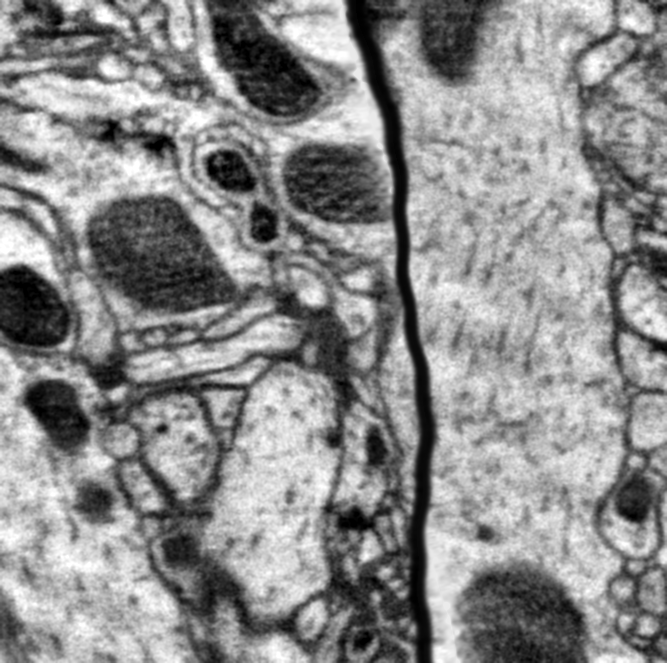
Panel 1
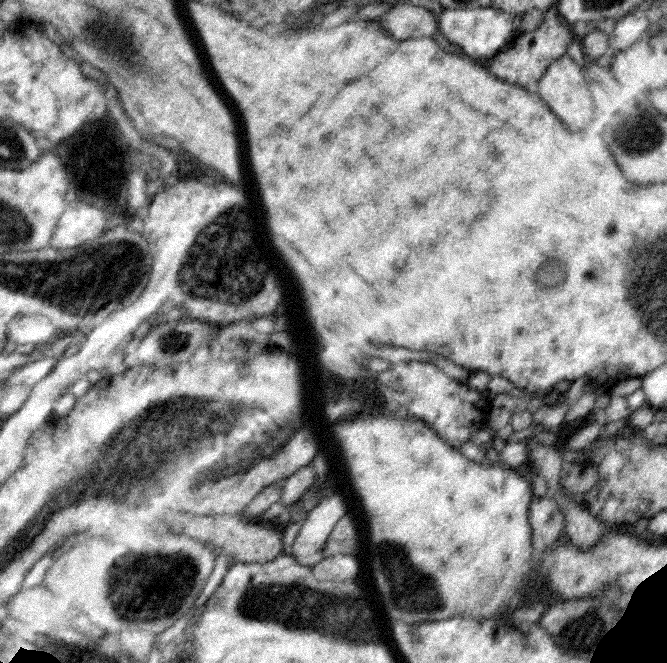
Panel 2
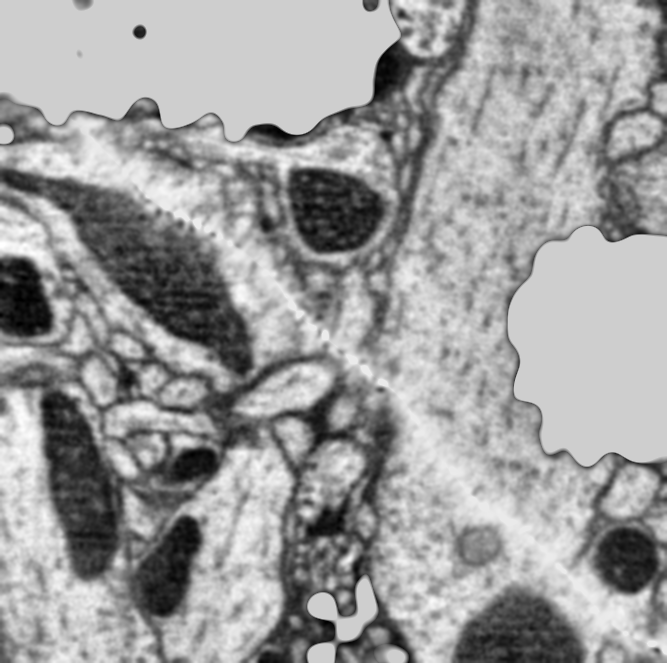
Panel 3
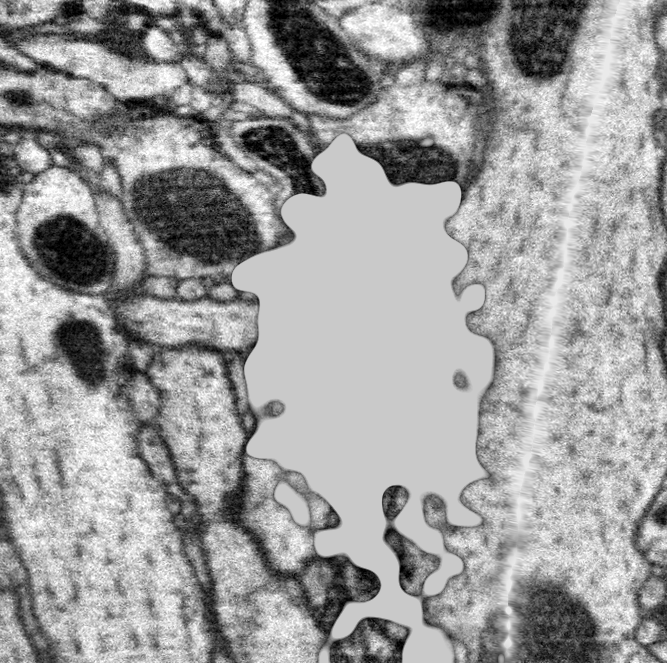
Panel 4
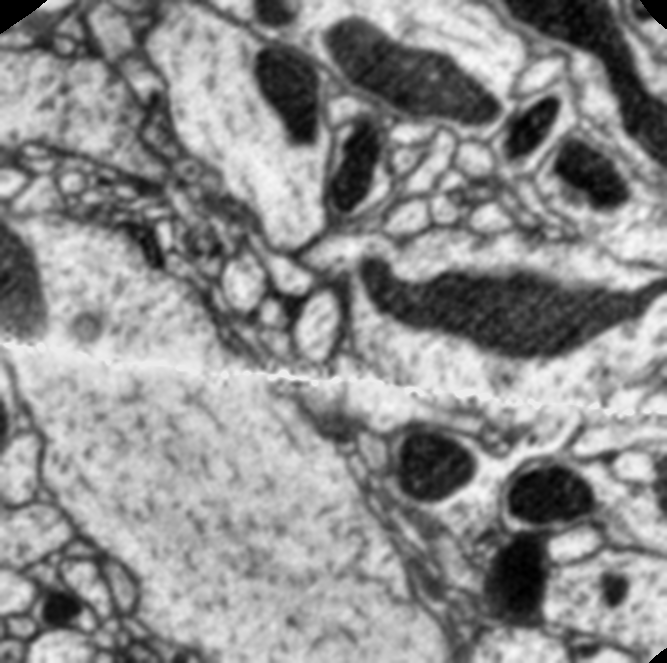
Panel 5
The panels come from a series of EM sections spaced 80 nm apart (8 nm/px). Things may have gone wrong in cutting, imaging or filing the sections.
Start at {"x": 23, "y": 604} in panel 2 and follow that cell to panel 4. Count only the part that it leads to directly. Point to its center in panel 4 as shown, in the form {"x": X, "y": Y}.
{"x": 34, "y": 156}

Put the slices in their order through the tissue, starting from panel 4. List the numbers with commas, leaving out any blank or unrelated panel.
4, 1, 2, 3, 5

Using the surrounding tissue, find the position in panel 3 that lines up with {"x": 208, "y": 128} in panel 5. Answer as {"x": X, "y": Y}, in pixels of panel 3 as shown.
{"x": 248, "y": 603}

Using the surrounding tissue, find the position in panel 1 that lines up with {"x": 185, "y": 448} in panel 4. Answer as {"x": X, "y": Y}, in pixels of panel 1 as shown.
{"x": 164, "y": 470}

